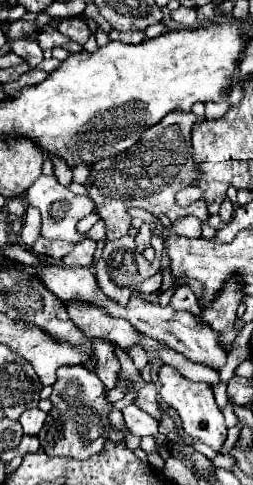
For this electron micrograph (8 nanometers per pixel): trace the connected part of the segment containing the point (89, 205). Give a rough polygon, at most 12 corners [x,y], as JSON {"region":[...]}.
{"region":[[39,175],[25,201],[41,211],[47,239],[85,239],[75,225],[95,209],[55,175]]}

